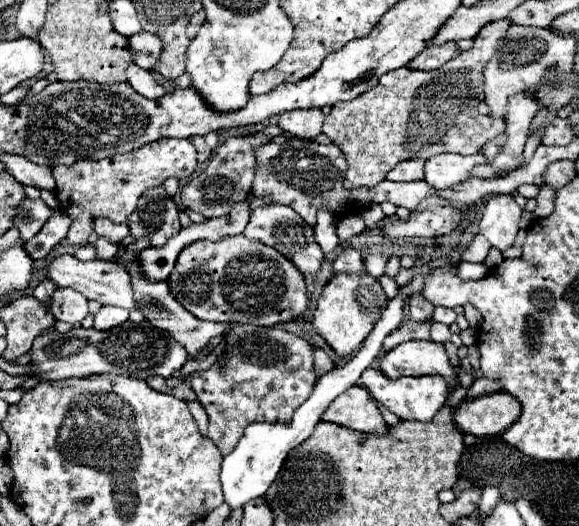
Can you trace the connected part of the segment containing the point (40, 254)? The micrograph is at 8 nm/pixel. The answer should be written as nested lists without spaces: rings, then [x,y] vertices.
[[[61,211],[53,213],[53,217],[45,223],[45,227],[31,239],[31,241],[21,241],[25,251],[31,255],[31,259],[45,259],[47,253],[65,239],[67,229],[69,229],[71,219],[67,215],[63,215]]]

